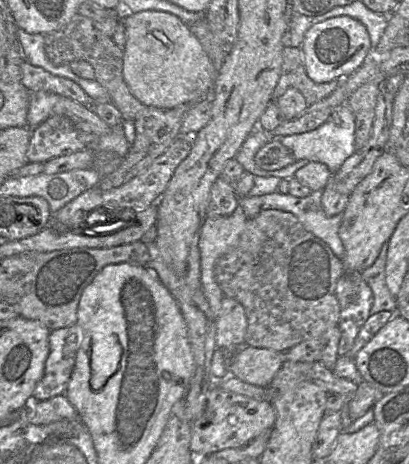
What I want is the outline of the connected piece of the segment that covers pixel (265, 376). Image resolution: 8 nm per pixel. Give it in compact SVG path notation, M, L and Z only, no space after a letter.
M246 345L236 354L229 374L256 386L268 387L284 360L284 352Z

